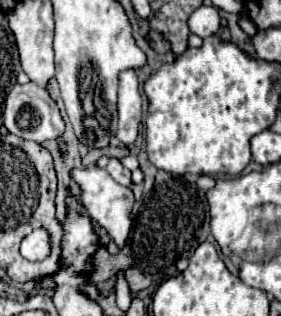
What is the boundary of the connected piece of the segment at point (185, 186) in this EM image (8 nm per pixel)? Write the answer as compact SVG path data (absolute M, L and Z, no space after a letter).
M158 172L152 196L140 208L132 224L130 242L122 252L116 254L116 272L126 272L132 294L138 294L140 290L150 286L158 286L160 282L154 280L164 280L176 274L176 260L192 256L194 248L198 248L198 244L202 244L208 234L210 214L204 192L198 190L196 184L186 182L182 176Z

